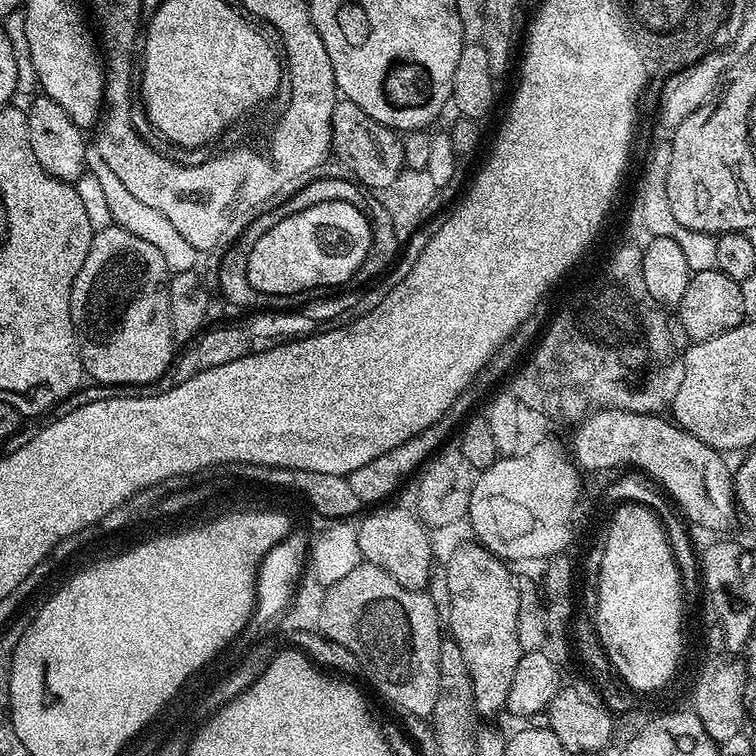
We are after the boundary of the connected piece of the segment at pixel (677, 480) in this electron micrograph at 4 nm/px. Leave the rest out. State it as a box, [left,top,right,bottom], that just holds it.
[571,412,738,532]

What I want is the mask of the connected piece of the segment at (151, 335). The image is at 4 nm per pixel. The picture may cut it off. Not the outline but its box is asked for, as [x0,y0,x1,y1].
[70,226,174,386]

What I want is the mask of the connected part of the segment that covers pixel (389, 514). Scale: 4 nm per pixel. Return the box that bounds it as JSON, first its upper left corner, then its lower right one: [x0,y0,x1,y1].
[356,506,432,592]

